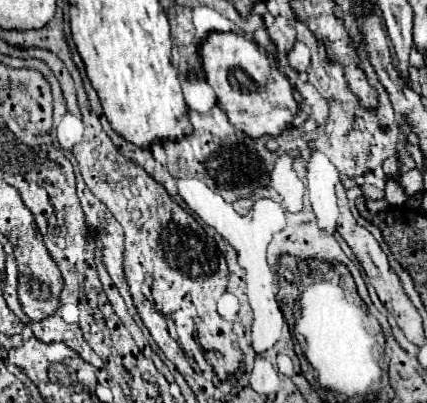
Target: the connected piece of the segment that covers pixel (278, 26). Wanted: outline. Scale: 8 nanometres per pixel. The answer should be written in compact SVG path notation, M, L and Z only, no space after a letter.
M275 17L273 25L267 29L273 43L277 45L279 51L291 51L293 43L295 43L295 27L289 19L285 17Z

